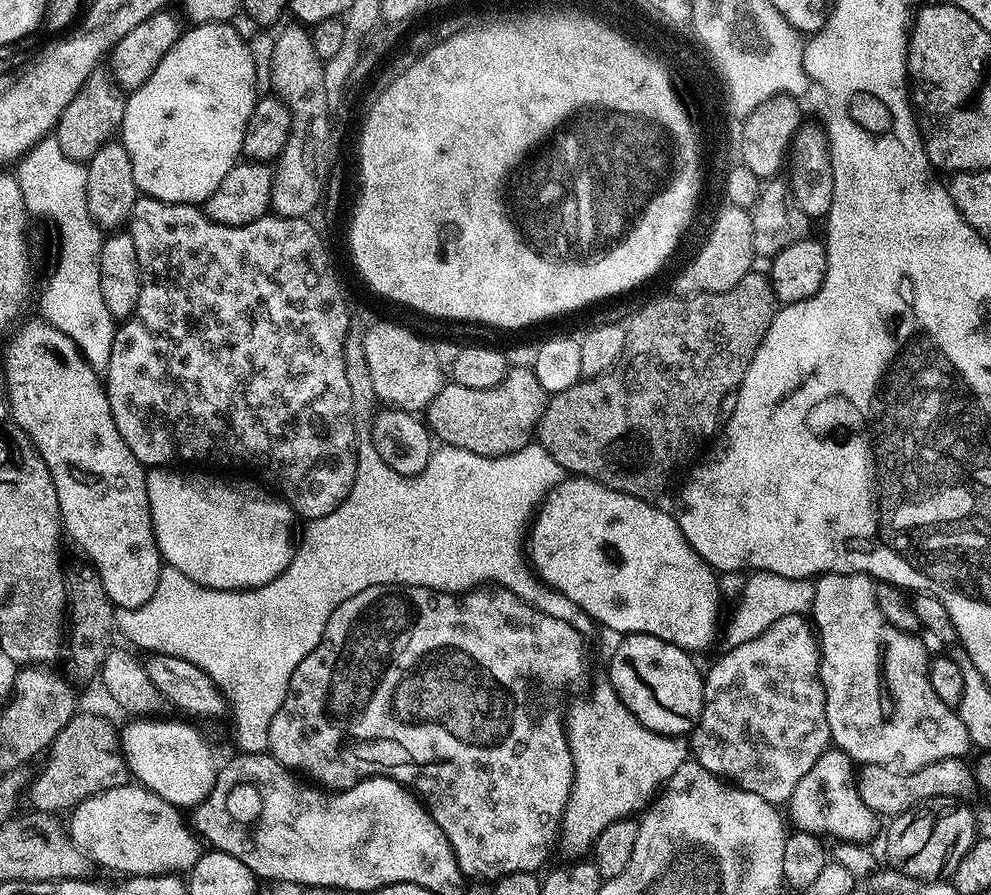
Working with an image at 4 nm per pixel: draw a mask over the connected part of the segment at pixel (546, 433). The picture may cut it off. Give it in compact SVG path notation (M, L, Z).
M759 270L747 272L738 282L738 286L730 286L725 292L701 292L699 296L679 297L675 294L660 296L649 304L644 304L629 320L626 320L626 346L622 350L620 359L612 367L611 372L596 376L593 380L584 380L581 383L570 386L570 390L562 390L549 395L548 405L544 408L544 414L538 425L538 443L558 462L565 473L585 476L591 480L597 480L602 486L606 486L615 492L636 496L639 500L651 501L664 488L668 475L679 464L684 464L700 448L703 440L708 440L718 432L718 406L726 394L739 389L742 378L758 350L762 346L762 338L766 338L766 330L770 330L770 322L774 322L778 311L778 301L772 289L771 279L764 276Z

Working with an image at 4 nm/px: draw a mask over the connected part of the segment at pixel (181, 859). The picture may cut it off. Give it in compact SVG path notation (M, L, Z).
M129 782L86 798L71 809L70 816L72 821L69 819L66 827L81 853L97 860L102 867L109 868L112 872L124 872L125 877L184 874L197 864L202 855L201 837L189 825L189 829L184 825L184 820L180 817L183 816L181 809L136 782Z

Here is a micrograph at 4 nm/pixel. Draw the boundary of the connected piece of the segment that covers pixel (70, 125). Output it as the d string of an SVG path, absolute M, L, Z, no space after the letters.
M93 74L88 81L74 94L70 106L62 110L60 121L56 123L54 135L62 154L70 160L87 162L98 154L102 145L109 143L119 133L120 123L124 117L125 97L114 87L107 75Z

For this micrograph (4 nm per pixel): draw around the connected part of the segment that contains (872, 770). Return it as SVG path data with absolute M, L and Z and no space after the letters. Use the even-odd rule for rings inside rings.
M951 756L938 762L930 762L930 766L922 766L913 772L897 770L882 764L865 764L855 777L855 786L862 802L876 812L880 818L901 816L907 808L915 808L924 800L935 796L955 796L968 798L974 792L974 772L964 758Z

